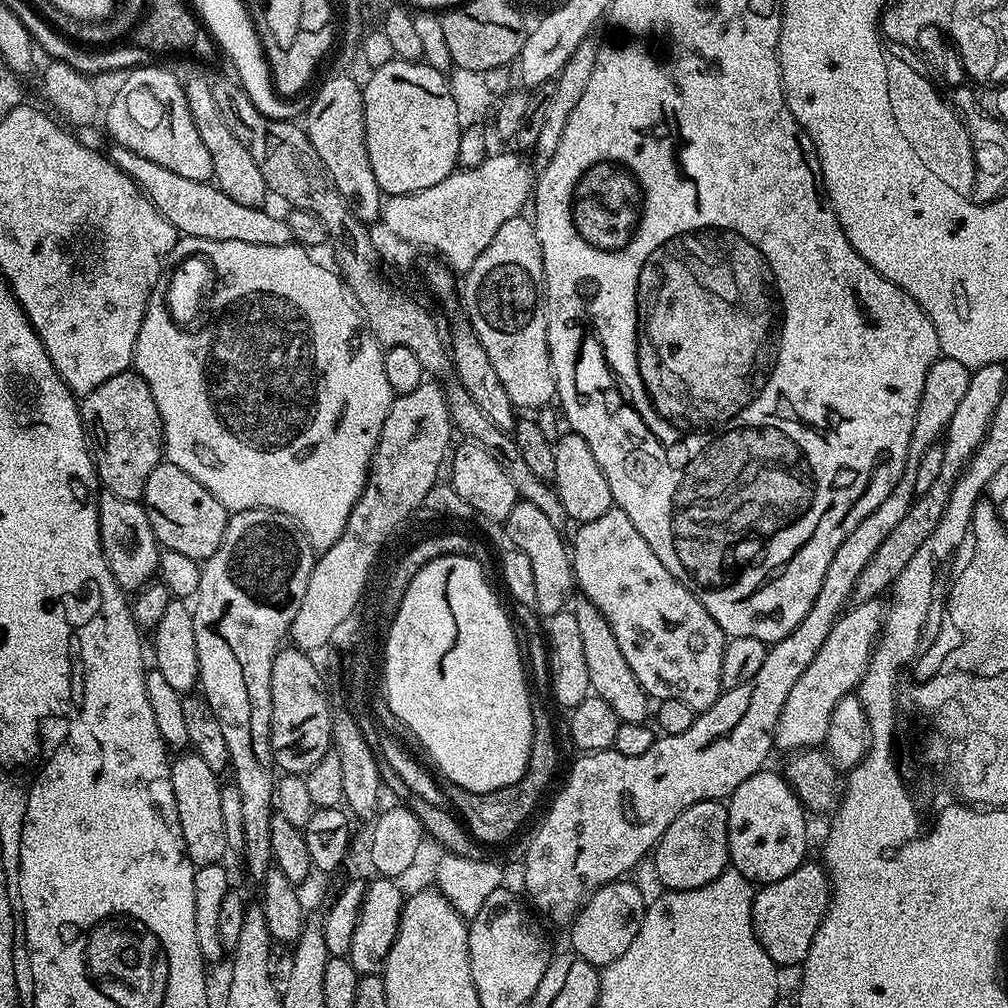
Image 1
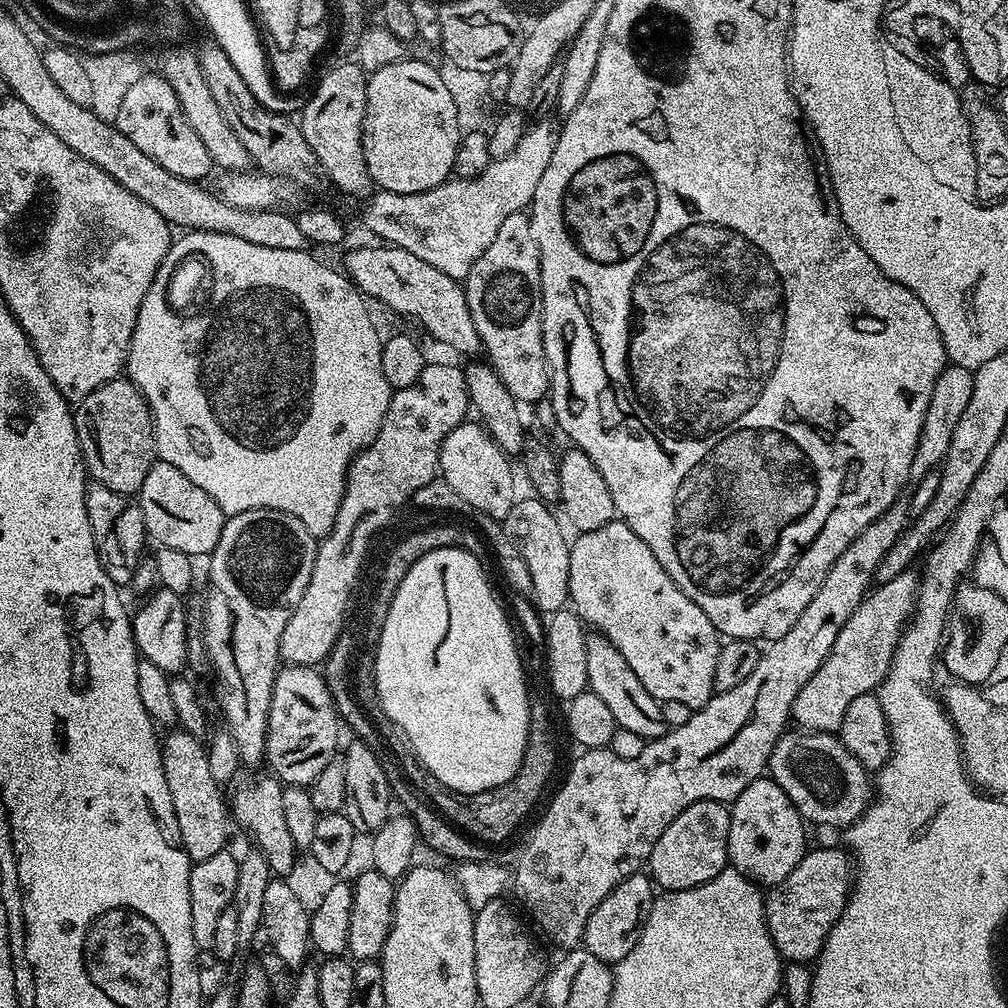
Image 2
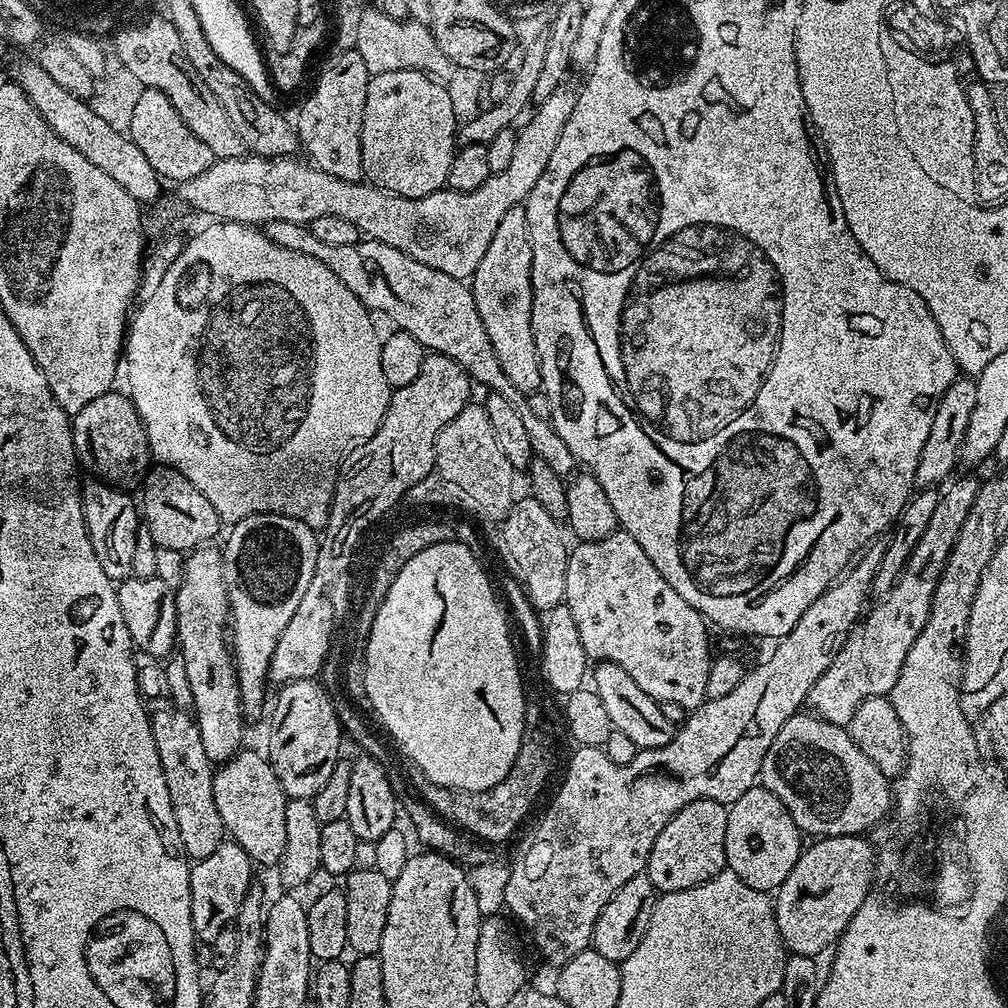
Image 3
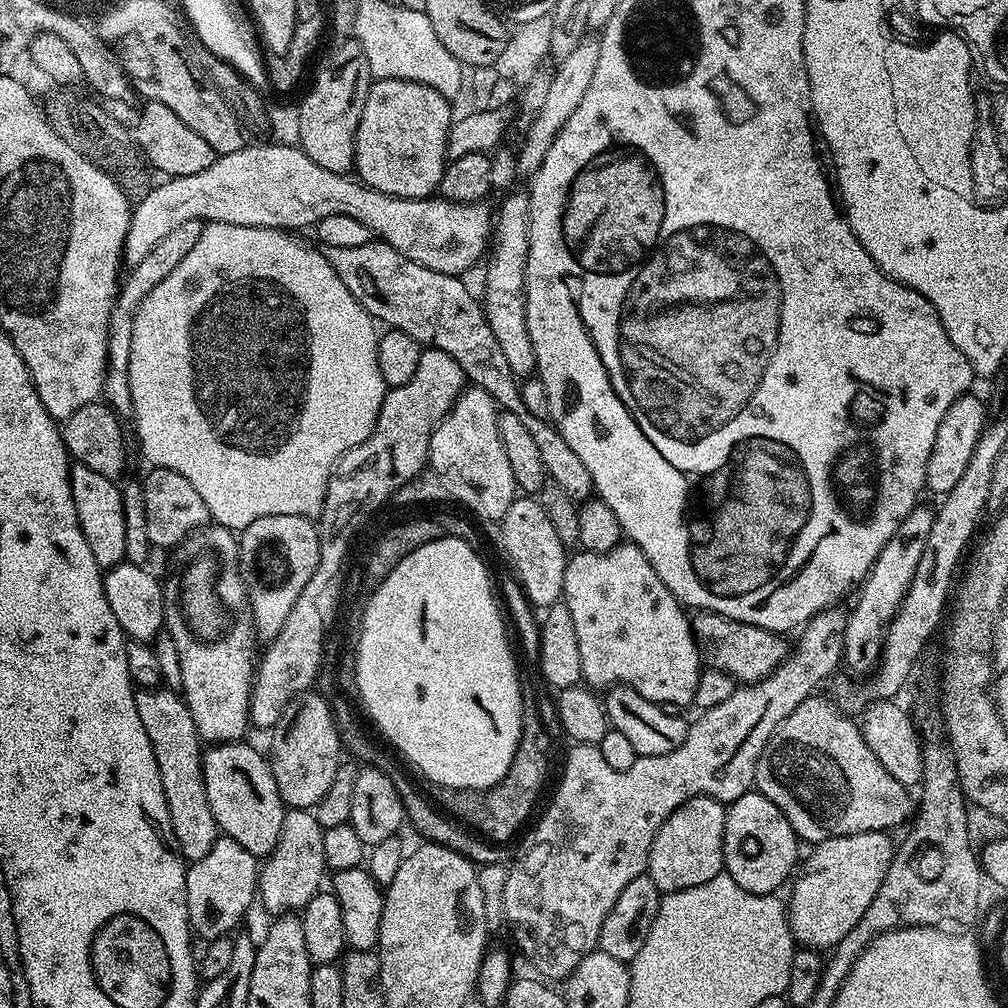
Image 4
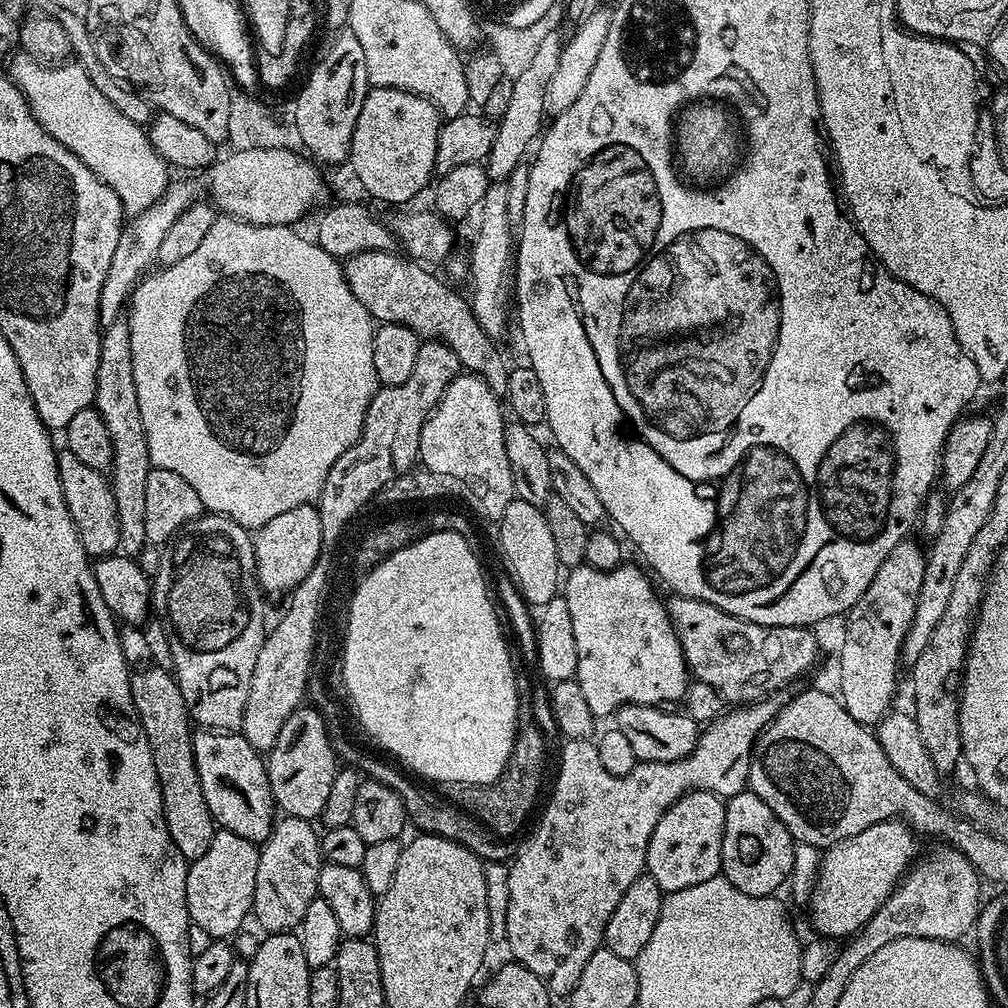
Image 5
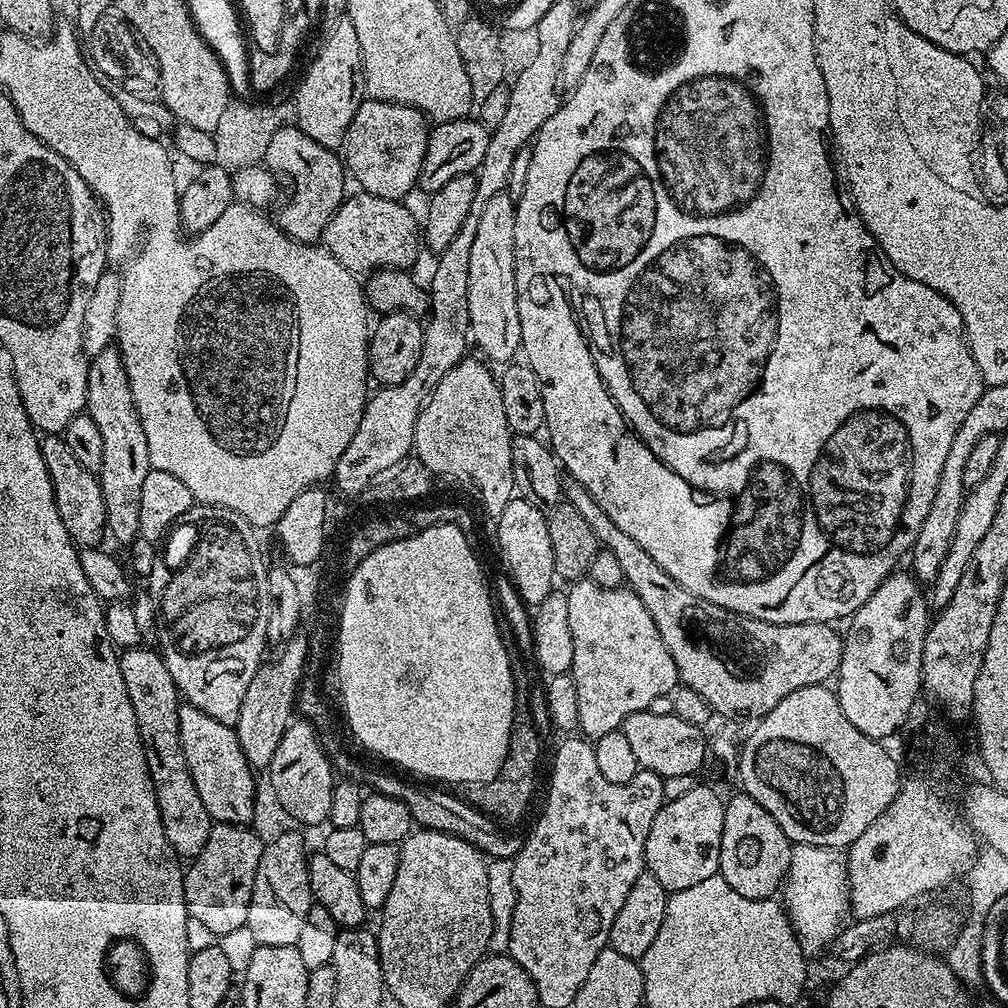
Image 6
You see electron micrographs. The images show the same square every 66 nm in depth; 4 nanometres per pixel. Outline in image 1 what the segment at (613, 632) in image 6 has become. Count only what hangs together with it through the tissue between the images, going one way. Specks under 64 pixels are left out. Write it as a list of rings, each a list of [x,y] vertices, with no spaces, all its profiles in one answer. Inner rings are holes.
[[[614,506],[600,518],[581,524],[575,530],[576,537],[570,540],[575,587],[580,588],[582,595],[597,606],[605,620],[610,622],[618,646],[644,692],[657,701],[670,699],[684,702],[695,712],[712,706],[722,691],[721,658],[726,637],[709,611],[698,602],[692,591],[686,590],[674,579],[662,562],[658,562],[650,544],[638,530],[634,530],[630,518],[626,518],[620,508]]]

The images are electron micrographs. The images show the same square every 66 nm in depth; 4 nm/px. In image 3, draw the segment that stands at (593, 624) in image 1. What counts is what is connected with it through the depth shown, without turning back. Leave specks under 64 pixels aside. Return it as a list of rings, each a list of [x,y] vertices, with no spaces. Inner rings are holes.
[[[601,660],[591,669],[590,672],[591,687],[602,698],[602,706],[610,713],[610,722],[613,729],[622,734],[626,734],[637,746],[637,749],[657,748],[666,746],[676,736],[677,725],[671,722],[662,714],[660,702],[650,698],[622,666],[618,666],[609,660]]]

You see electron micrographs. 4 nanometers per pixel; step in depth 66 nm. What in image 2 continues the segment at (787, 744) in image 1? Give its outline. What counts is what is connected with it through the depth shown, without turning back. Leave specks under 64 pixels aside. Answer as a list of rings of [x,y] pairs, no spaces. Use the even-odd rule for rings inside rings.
[[[909,570],[890,582],[876,584],[854,614],[846,618],[846,626],[838,630],[838,638],[834,638],[834,646],[830,654],[826,654],[826,662],[818,666],[814,678],[810,678],[810,682],[798,690],[798,698],[794,698],[790,716],[797,729],[839,733],[842,718],[846,718],[846,706],[850,706],[854,698],[880,687],[890,670],[900,635],[916,610],[920,581],[914,573]]]

